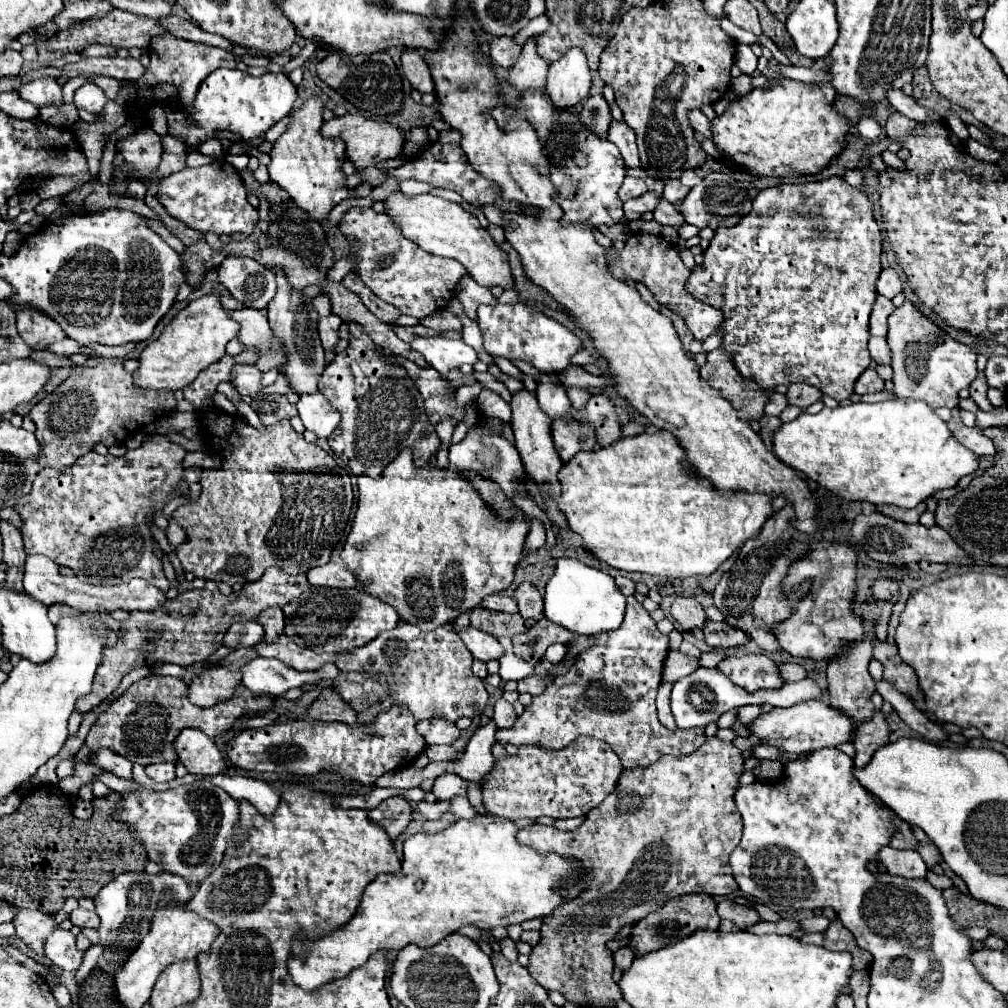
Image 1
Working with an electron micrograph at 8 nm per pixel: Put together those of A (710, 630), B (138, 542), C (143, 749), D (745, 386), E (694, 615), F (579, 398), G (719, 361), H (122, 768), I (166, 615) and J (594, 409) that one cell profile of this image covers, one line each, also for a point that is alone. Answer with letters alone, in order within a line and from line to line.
A
B
C
D G
E
F
H
I
J

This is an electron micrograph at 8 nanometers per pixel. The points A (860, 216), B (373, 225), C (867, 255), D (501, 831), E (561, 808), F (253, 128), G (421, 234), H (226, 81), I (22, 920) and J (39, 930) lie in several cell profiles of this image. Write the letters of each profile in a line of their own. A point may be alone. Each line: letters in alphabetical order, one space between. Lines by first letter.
A C
B
D
E
F H
G
I J

